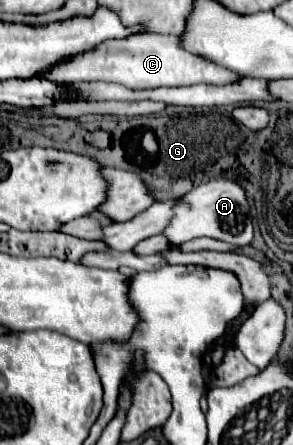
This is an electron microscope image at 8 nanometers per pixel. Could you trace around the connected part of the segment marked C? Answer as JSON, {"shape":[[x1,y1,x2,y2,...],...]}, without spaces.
{"shape":[[137,34,129,36,129,40,109,40,109,44,101,44,93,52,85,56,77,56,77,60,69,60,63,68,57,68,51,80,73,84,73,82,115,82,131,90,153,90,161,86,193,86,193,84,235,84,243,76,213,64,211,60,191,54,181,48,181,38,171,34]]}

